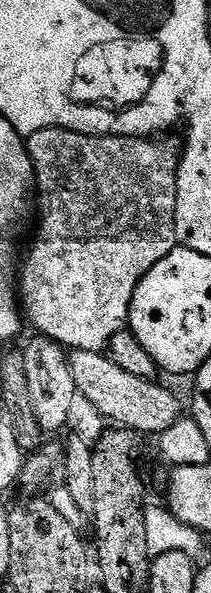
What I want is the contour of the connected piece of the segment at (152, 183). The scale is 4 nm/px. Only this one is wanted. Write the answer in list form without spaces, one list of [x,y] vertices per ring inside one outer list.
[[[60,127],[41,129],[37,133],[26,136],[27,152],[35,167],[35,185],[37,188],[38,206],[43,206],[43,216],[39,219],[39,232],[31,243],[31,252],[27,260],[21,263],[21,278],[17,287],[21,292],[21,307],[26,318],[36,328],[38,334],[60,343],[64,349],[71,351],[102,351],[106,352],[109,341],[118,331],[128,326],[131,318],[131,302],[137,285],[169,253],[177,246],[177,193],[179,192],[179,161],[181,143],[171,137],[140,137],[138,135],[86,135]]]

